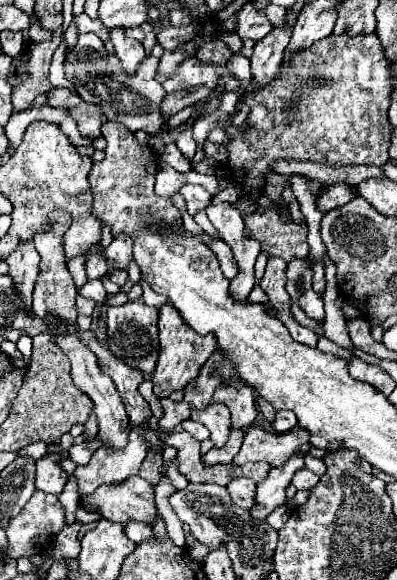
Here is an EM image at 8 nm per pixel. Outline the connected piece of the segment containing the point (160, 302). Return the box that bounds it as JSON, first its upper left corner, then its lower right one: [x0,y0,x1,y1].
[139,280,169,308]

